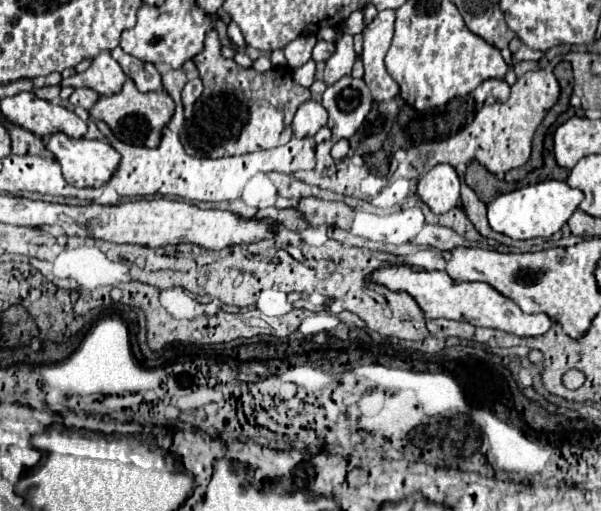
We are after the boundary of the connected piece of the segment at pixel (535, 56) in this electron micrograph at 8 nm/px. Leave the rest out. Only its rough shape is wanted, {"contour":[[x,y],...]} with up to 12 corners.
{"contour":[[524,46],[514,54],[518,60],[540,60],[544,58],[542,50],[532,50]]}

